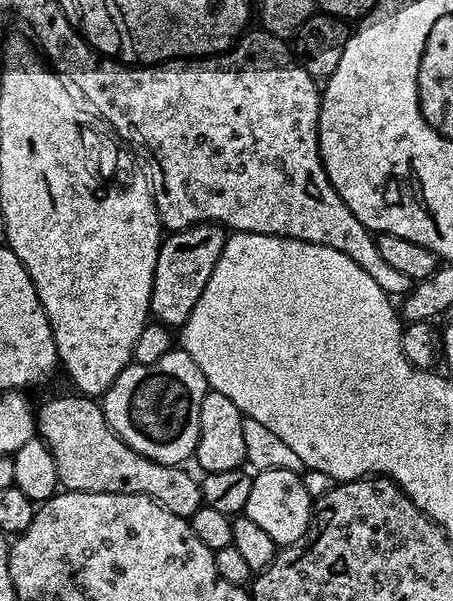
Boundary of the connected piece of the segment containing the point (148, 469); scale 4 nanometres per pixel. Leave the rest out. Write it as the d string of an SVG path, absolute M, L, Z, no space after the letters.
M72 393L73 395L61 395L58 399L49 399L41 408L36 408L37 420L36 434L49 446L55 469L57 470L58 484L67 491L82 491L83 493L115 493L116 495L146 495L148 499L154 499L159 505L163 505L171 513L175 513L184 519L190 519L203 504L201 502L201 484L189 471L184 471L184 466L172 467L166 463L156 463L143 453L131 449L111 429L111 425L105 420L105 412L102 404L96 398Z

